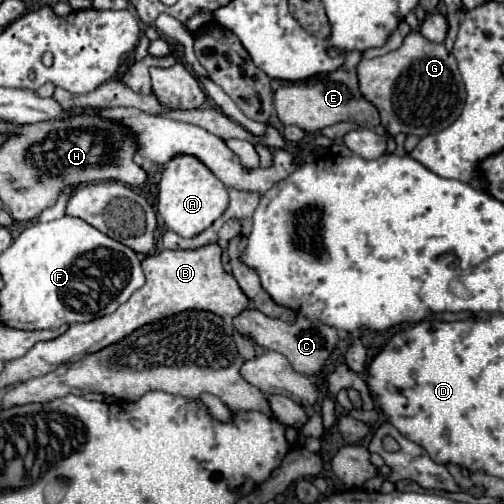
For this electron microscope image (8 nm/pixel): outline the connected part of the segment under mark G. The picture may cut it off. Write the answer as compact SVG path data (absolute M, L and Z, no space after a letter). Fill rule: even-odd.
M409 33L403 45L387 55L375 59L361 59L361 63L357 65L357 75L359 75L359 91L365 95L365 99L369 99L377 107L381 115L381 125L387 127L387 133L391 137L395 137L397 133L419 137L437 133L449 127L461 115L465 105L465 87L455 57L445 49L445 45L427 41L421 33Z

